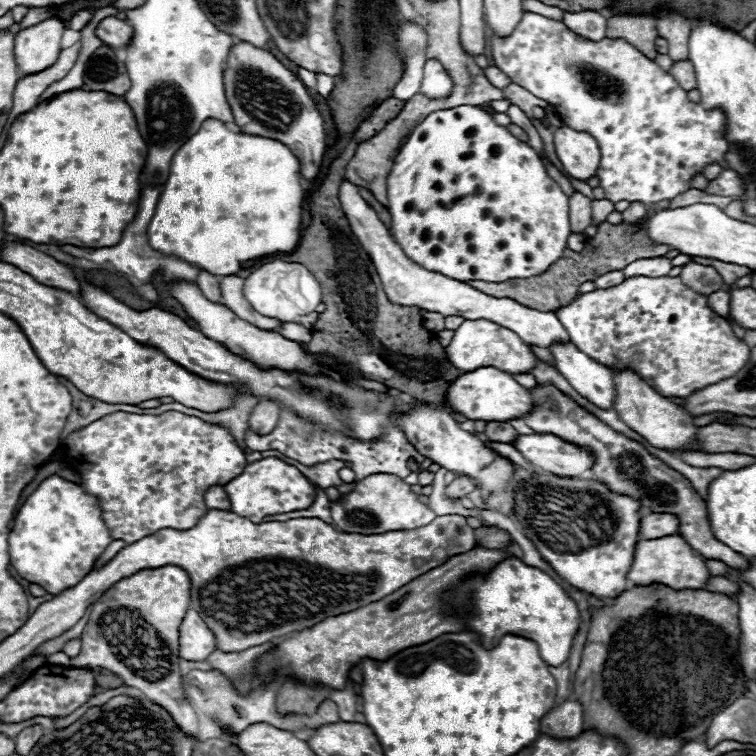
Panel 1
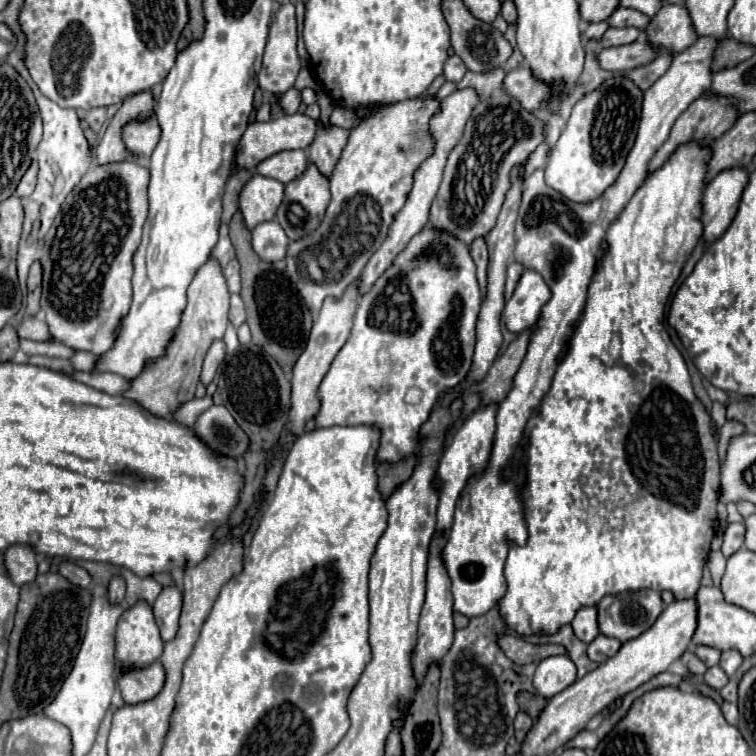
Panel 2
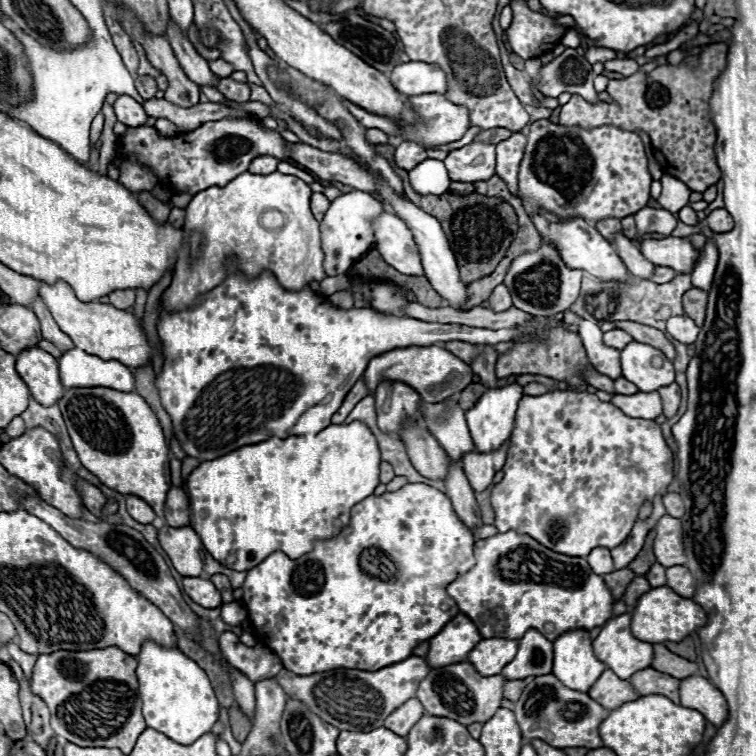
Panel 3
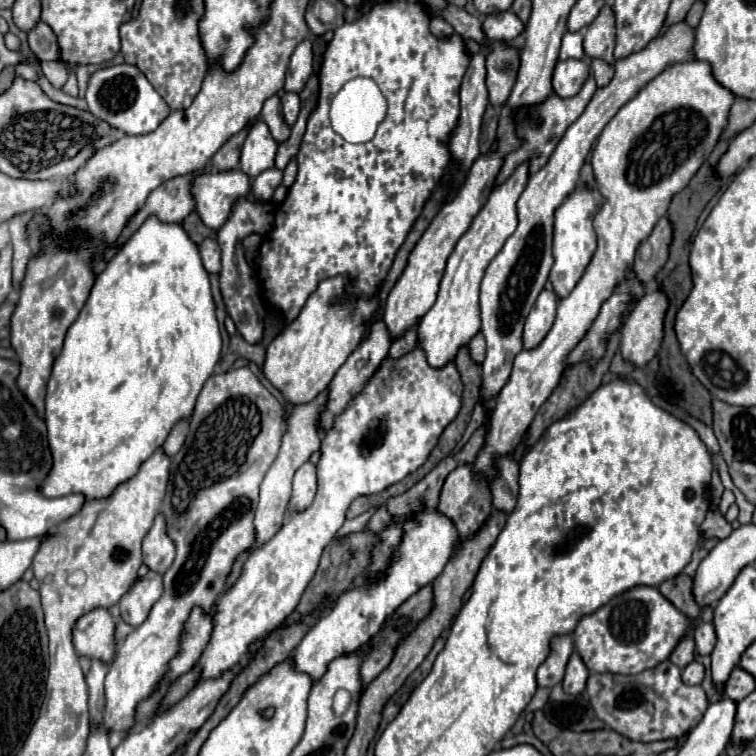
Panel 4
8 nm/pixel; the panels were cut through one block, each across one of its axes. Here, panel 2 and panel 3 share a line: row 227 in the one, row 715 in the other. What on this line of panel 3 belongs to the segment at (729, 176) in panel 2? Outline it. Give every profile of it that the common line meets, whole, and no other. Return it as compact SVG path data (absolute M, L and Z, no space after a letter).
M702 676L680 680L680 700L684 708L698 710L716 728L720 728L728 720L728 704L722 692Z

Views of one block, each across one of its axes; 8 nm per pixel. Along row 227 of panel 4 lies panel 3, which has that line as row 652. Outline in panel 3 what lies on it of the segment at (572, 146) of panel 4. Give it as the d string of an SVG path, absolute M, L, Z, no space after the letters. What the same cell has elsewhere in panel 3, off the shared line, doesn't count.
M528 630L520 640L518 654L502 668L508 680L540 676L552 672L552 642L538 630Z

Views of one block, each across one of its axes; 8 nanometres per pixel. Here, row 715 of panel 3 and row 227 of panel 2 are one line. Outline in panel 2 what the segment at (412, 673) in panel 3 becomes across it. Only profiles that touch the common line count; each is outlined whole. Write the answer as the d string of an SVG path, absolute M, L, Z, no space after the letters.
M436 96L408 98L404 102L382 106L376 114L364 118L356 128L350 130L348 144L342 150L342 156L332 170L332 178L330 178L332 200L326 208L324 218L320 220L316 230L288 244L286 274L290 280L296 280L296 288L312 314L318 314L324 298L328 296L342 298L344 290L362 274L370 256L388 238L390 224L394 222L396 214L408 200L416 170L434 152L436 140L428 128L428 122L436 112L440 112L440 104L442 100Z

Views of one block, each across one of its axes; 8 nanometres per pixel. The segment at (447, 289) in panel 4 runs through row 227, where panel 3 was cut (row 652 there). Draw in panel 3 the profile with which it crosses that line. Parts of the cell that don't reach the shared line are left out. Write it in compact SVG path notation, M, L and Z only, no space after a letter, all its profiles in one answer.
M484 638L474 646L468 656L468 662L472 662L482 676L494 676L502 672L504 664L508 664L516 656L516 652L518 640Z

